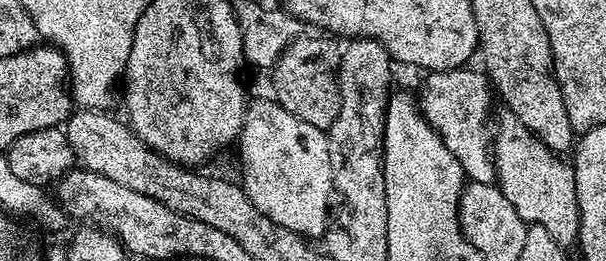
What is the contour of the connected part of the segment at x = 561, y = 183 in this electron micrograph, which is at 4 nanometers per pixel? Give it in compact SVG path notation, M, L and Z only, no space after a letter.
M506 117L499 125L498 135L496 131L492 139L492 154L497 182L524 222L548 229L548 233L552 233L560 244L573 244L578 237L578 202L573 166L567 160L565 163L561 154L550 151L544 141L540 141L519 119L513 117Z

